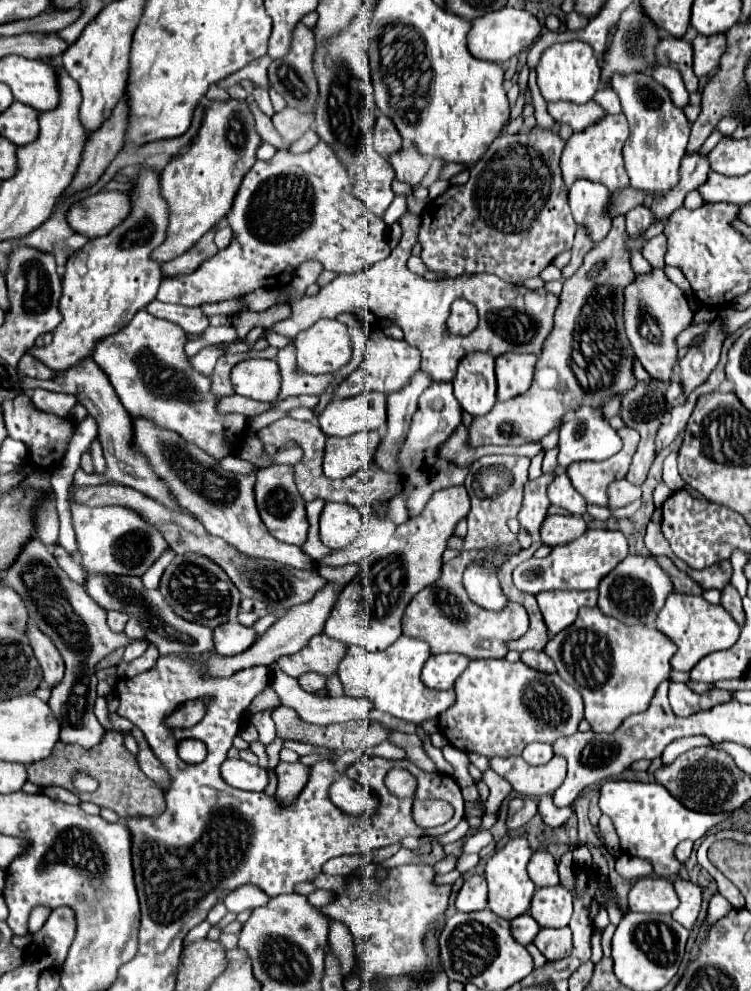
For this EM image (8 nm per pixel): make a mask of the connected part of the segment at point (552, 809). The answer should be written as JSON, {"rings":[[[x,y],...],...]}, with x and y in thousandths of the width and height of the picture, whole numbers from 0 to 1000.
{"rings":[[[723,802],[719,804],[716,820],[727,832],[739,836],[754,829],[762,822],[763,817],[743,816],[736,811],[735,802]]]}

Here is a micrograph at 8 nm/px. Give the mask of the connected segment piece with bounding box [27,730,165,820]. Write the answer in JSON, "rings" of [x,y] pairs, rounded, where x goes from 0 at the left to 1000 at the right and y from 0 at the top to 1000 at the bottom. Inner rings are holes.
{"rings":[[[142,737],[137,743],[137,749],[132,749],[124,755],[111,755],[105,751],[87,751],[79,747],[73,751],[73,757],[68,759],[68,763],[36,773],[36,781],[39,781],[39,789],[44,789],[55,795],[81,793],[81,795],[100,799],[108,807],[126,809],[129,813],[142,813],[142,815],[153,817],[161,827],[169,823],[209,823],[220,817],[220,807],[217,807],[214,795],[185,777],[180,763],[174,759],[169,759],[169,755],[164,753],[164,741],[153,739],[153,737]],[[100,777],[119,779],[124,785],[129,785],[132,795],[124,801],[103,799],[95,791],[95,781]]]}

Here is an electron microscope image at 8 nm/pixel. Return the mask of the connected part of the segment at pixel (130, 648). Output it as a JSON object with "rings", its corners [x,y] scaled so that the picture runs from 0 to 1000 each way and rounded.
{"rings":[[[177,646],[177,648],[172,648],[169,654],[166,654],[164,666],[174,668],[177,664],[185,664],[185,660],[190,660],[190,656],[196,656],[196,652],[198,652],[196,646]]]}

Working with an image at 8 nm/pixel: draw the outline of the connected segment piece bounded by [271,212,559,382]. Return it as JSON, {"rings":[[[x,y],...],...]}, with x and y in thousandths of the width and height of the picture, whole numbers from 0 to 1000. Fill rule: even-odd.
{"rings":[[[539,214],[531,220],[531,226],[537,230],[534,244],[529,246],[529,250],[521,252],[513,262],[497,266],[494,270],[478,276],[449,276],[449,281],[430,289],[422,299],[406,297],[393,301],[393,291],[387,287],[379,289],[377,295],[382,299],[382,305],[390,305],[390,319],[377,325],[369,325],[361,331],[382,341],[393,341],[401,333],[409,333],[427,321],[446,321],[457,315],[475,319],[497,317],[497,331],[515,331],[523,325],[539,335],[539,343],[547,349],[558,351],[558,355],[563,357],[561,371],[566,377],[574,379],[577,385],[601,385],[609,375],[611,361],[622,355],[643,353],[654,355],[656,359],[672,355],[720,355],[723,343],[736,333],[736,315],[744,305],[739,297],[728,295],[726,291],[720,291],[718,295],[704,293],[699,289],[686,289],[646,274],[617,276],[590,285],[566,283],[563,279],[555,279],[542,270],[547,250],[558,244],[555,238],[561,220],[558,216]],[[609,301],[627,305],[638,315],[638,327],[622,339],[611,339],[593,333],[601,307]]]}

